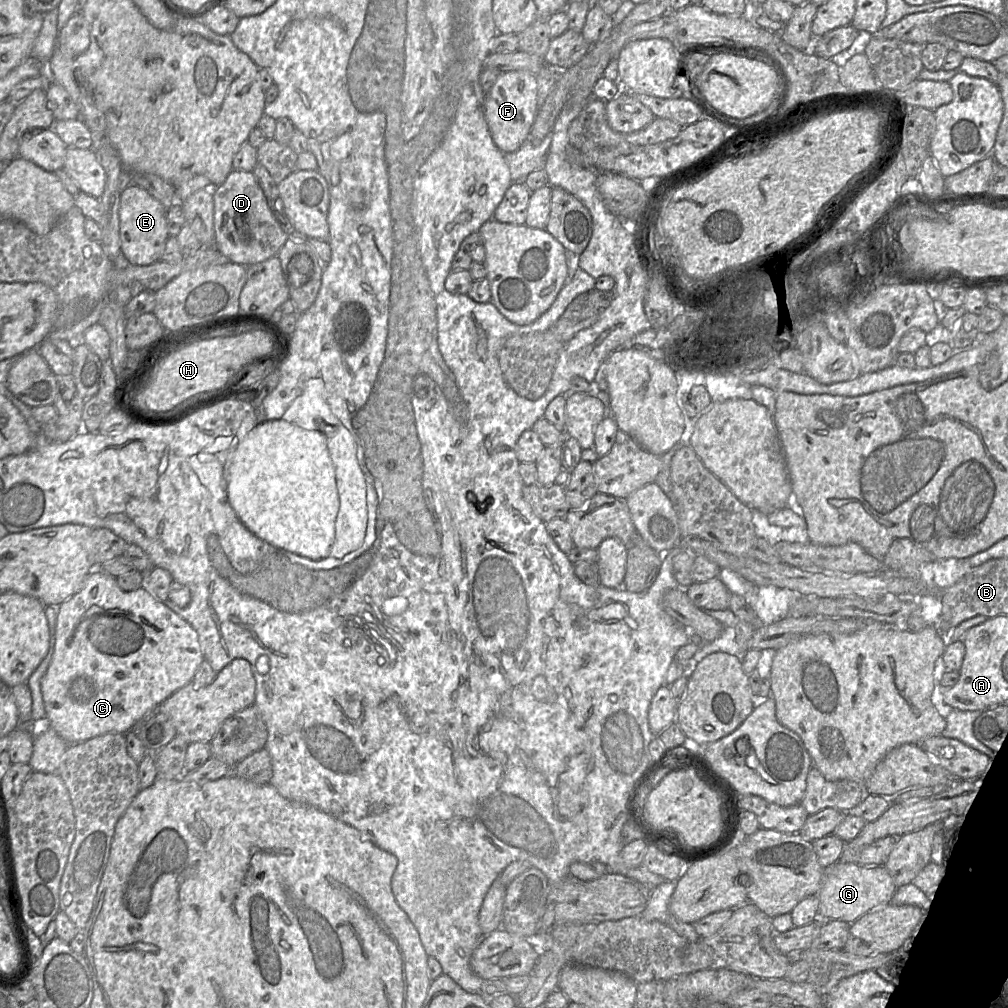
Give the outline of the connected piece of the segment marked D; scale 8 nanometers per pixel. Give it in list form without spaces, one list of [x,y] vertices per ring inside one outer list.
[[[232,169],[226,180],[218,187],[213,187],[215,247],[231,262],[245,267],[263,262],[276,256],[289,238],[272,212],[267,199],[253,172]]]

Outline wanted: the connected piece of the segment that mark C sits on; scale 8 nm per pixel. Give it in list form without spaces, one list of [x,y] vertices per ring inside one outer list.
[[[94,568],[82,588],[59,605],[54,652],[41,681],[46,723],[69,745],[106,733],[125,735],[173,693],[188,685],[204,660],[196,631],[143,587],[123,591],[116,578]]]

